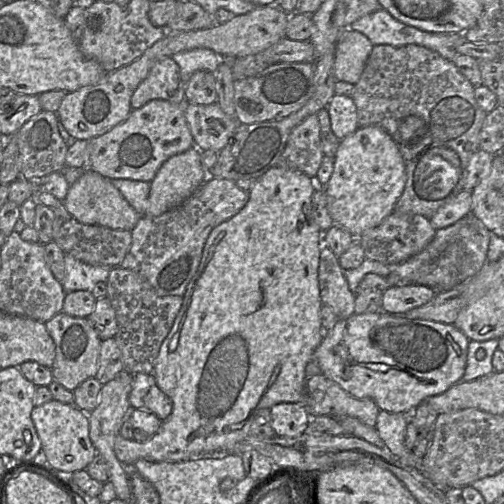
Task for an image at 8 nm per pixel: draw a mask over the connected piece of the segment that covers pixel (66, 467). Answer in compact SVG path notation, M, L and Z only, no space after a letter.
M55 399L35 406L31 418L41 441L41 459L54 468L67 473L85 470L97 451L89 436L88 415L74 404L65 404Z

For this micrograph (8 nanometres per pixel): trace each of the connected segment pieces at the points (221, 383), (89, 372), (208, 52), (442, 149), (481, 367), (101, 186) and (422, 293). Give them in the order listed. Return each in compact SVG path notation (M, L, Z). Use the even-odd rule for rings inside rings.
M273 166L268 169L262 176L255 179L255 184L252 189L249 191L249 199L247 204L233 217L230 219L222 222L218 226L216 226L205 243L201 261L197 272L190 280L189 284L187 285L186 291L183 295L183 302L181 309L179 310L174 323L169 331L167 337L164 339L161 347L159 349L159 353L154 361L154 369L153 375L155 377L155 381L157 386L171 399L172 401L172 412L170 416L162 421L160 429L148 440L143 442L138 442L135 439L125 439L120 434L118 434L114 441L114 452L117 459L124 465L124 466L133 466L133 464L139 460L144 459L153 462L180 462L186 461L189 459L194 458L222 458L231 454L230 452L226 452L226 450L233 449L233 446L245 439L250 434L250 427L251 423L257 414L257 412L263 408L271 408L272 406L282 403L302 403L306 406L306 375L305 375L305 368L309 361L312 360L313 353L316 348L320 345L324 338L325 330L322 327L321 318L320 318L320 309L322 307L322 301L320 297L320 288L318 282L318 268L319 268L319 261L320 261L320 251L323 246L322 240L322 231L315 223L313 216L312 216L312 196L314 191L317 190L317 184L315 183L314 179L308 177L303 172L297 170L291 170L288 168L283 168L280 166Z
M58 313L45 323L56 348L54 363L51 367L53 379L73 391L88 378L94 378L99 368L99 354L102 340L98 337L87 318L72 317Z
M196 48L182 51L171 56L178 64L181 72L181 79L186 84L192 74L198 70L215 72L222 62L222 55L208 48Z
M374 45L351 97L357 108L358 127L381 127L392 137L402 154L407 180L395 204L395 212L419 214L430 219L441 206L464 190L467 165L471 156L480 150L480 131L487 115L478 106L474 89L451 61L424 46Z
M498 339L486 341L470 340L467 351L467 361L461 381L473 381L493 373L492 356L498 348Z
M85 169L82 176L70 185L63 201L58 200L48 192L40 192L39 195L33 195L30 199L35 204L41 203L47 207L60 207L63 204L66 210L79 222L87 225L99 225L114 230L127 230L131 232L142 217L111 183L110 178L105 178L90 169Z
M400 283L383 291L382 311L389 314L403 314L428 303L436 293L428 286Z

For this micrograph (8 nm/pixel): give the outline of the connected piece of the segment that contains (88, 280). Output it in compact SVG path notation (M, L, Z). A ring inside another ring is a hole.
M65 254L66 277L62 282L63 290L66 294L73 291L92 292L99 282L107 282L111 267L94 266L75 259L69 254Z

